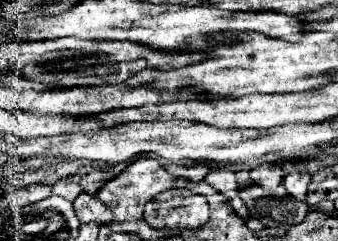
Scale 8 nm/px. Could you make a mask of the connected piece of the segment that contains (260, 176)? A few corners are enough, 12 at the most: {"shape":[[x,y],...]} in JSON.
{"shape":[[283,168],[251,170],[255,184],[275,188],[283,182]]}

